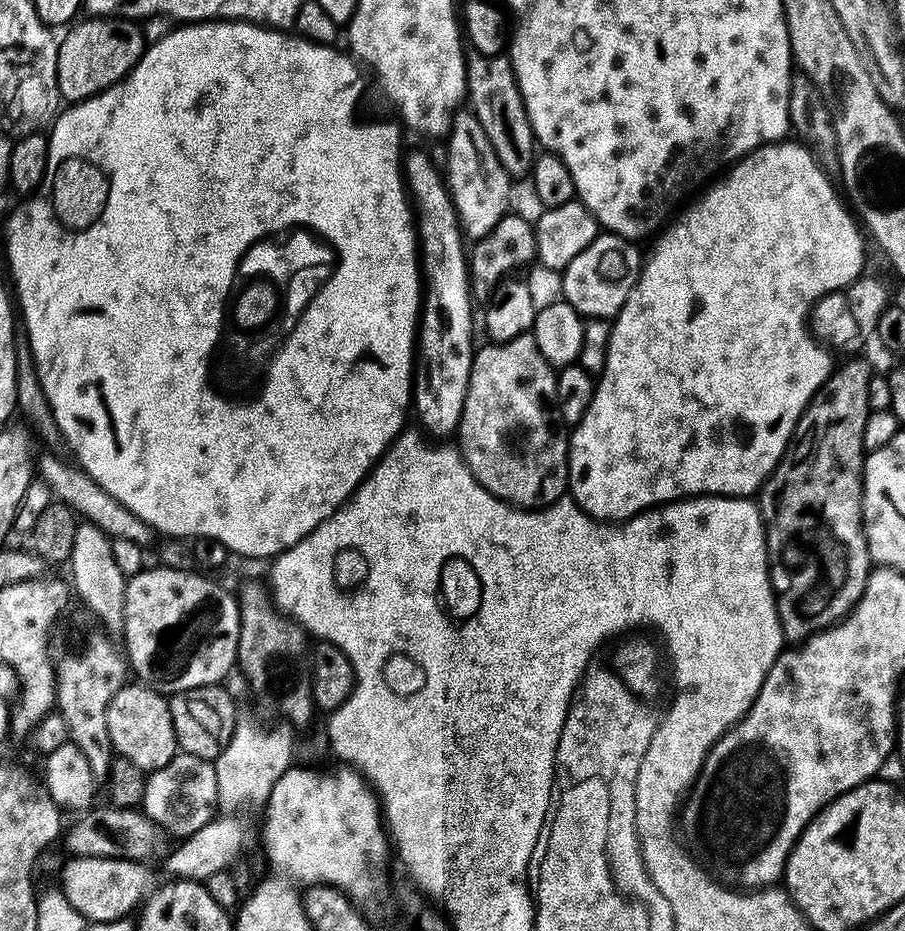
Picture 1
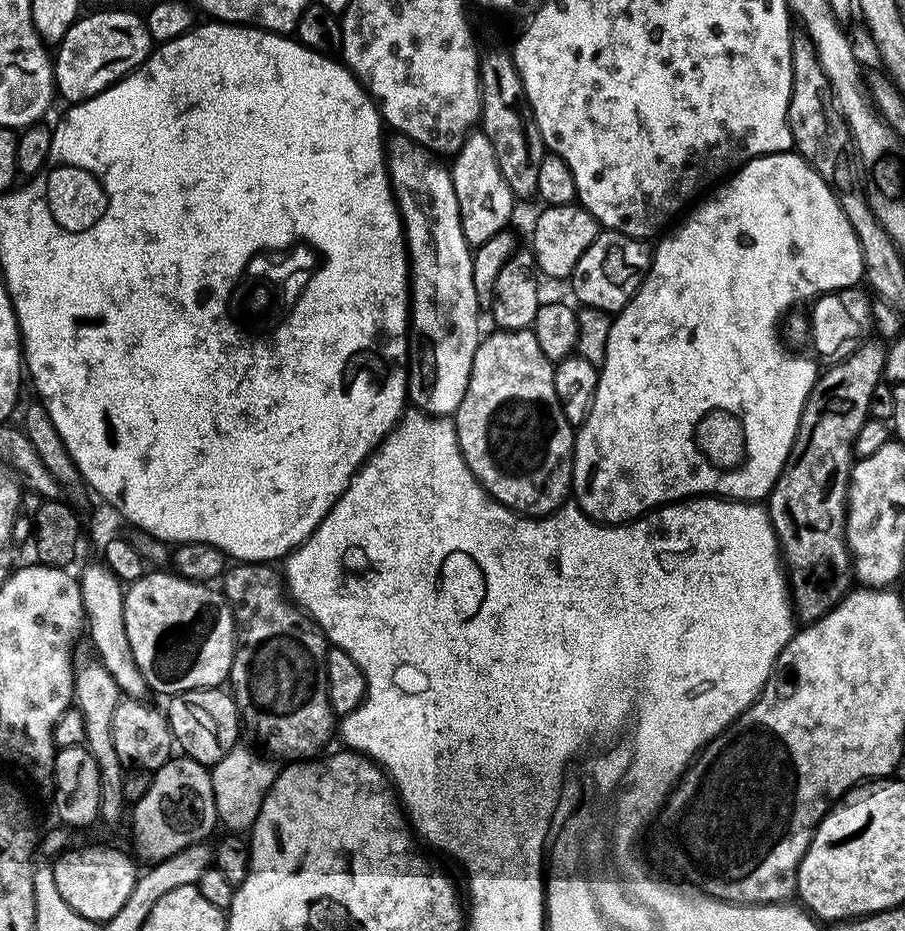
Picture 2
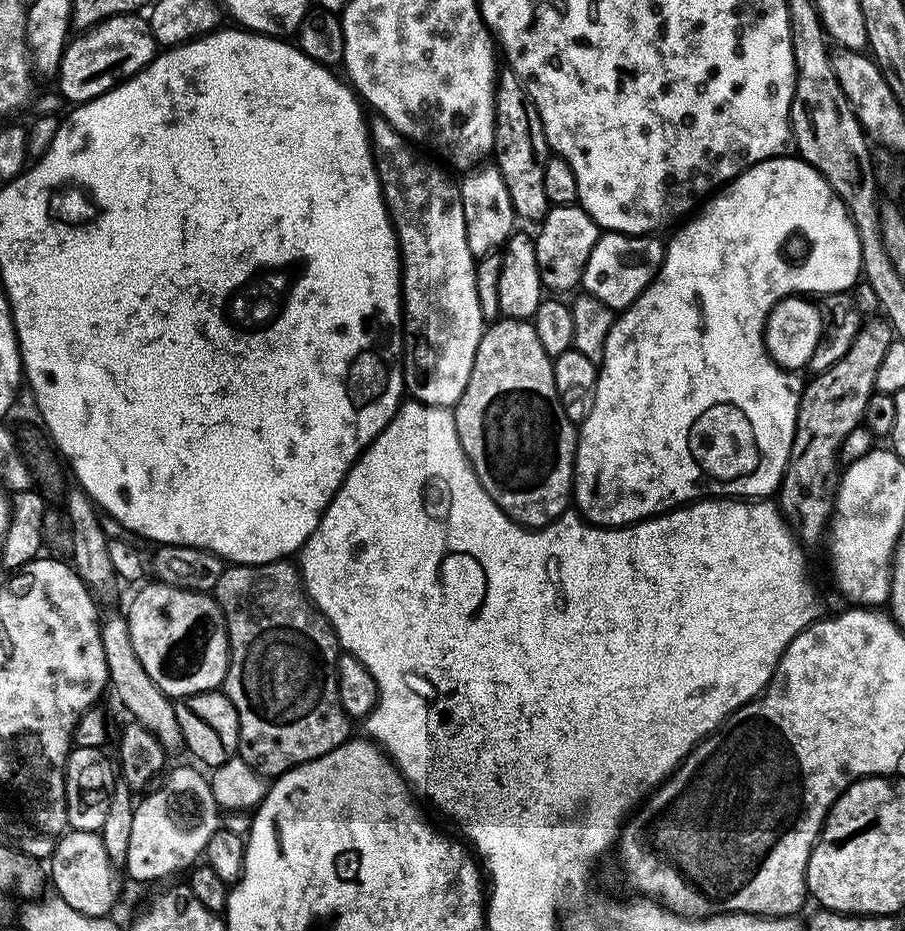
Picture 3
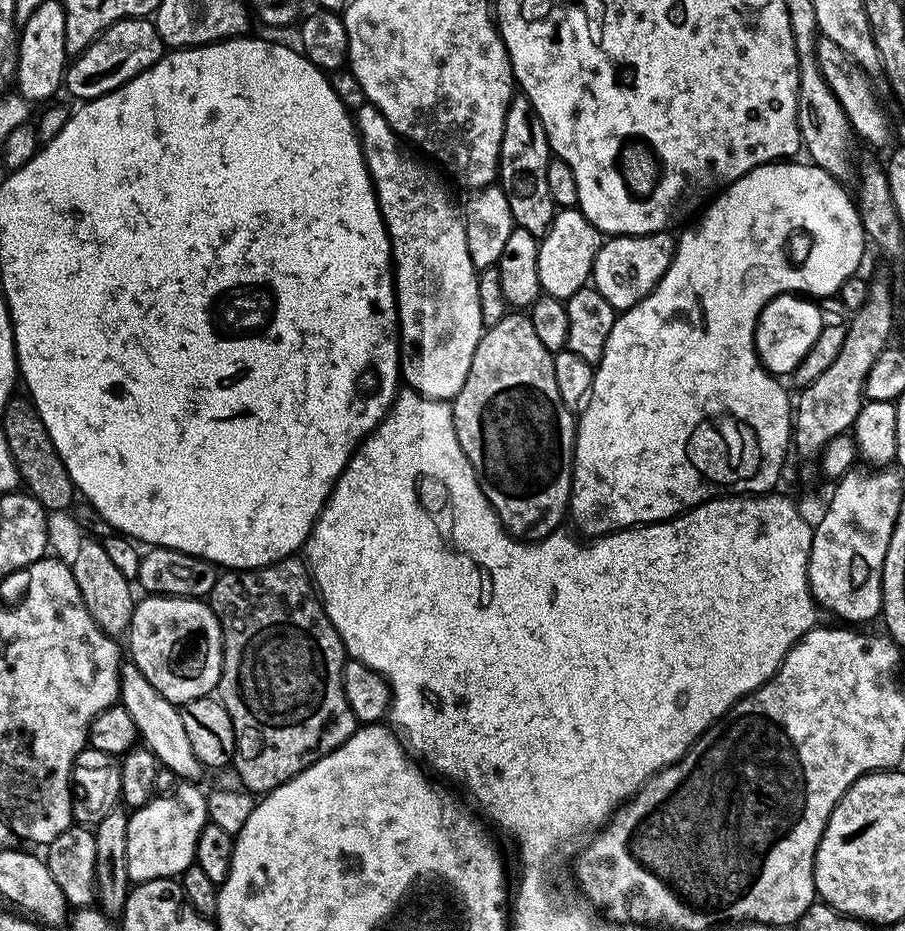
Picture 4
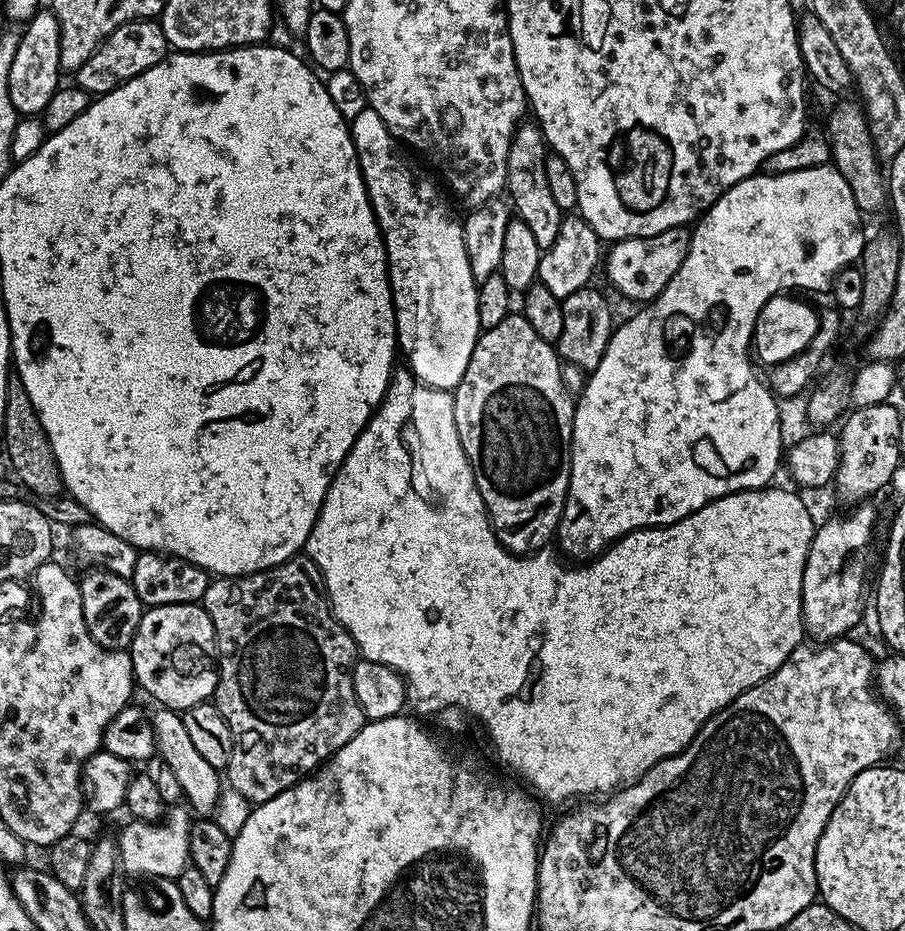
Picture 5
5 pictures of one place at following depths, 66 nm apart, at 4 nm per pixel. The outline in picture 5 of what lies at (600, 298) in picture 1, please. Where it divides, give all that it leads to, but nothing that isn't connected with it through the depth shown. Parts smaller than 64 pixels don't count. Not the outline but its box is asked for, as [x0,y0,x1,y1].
[606,227,690,302]

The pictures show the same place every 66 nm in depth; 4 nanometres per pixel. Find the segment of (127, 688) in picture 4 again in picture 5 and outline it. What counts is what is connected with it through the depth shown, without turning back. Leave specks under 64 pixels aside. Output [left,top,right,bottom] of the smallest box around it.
[151,706,222,818]

